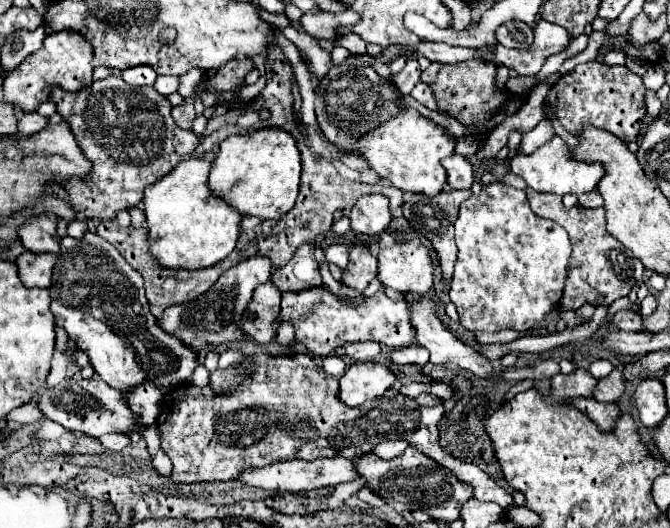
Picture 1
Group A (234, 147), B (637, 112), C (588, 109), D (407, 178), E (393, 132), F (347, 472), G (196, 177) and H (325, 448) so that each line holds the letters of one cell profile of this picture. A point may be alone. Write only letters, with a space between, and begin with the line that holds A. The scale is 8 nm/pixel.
A
B C
D E
F
G
H

